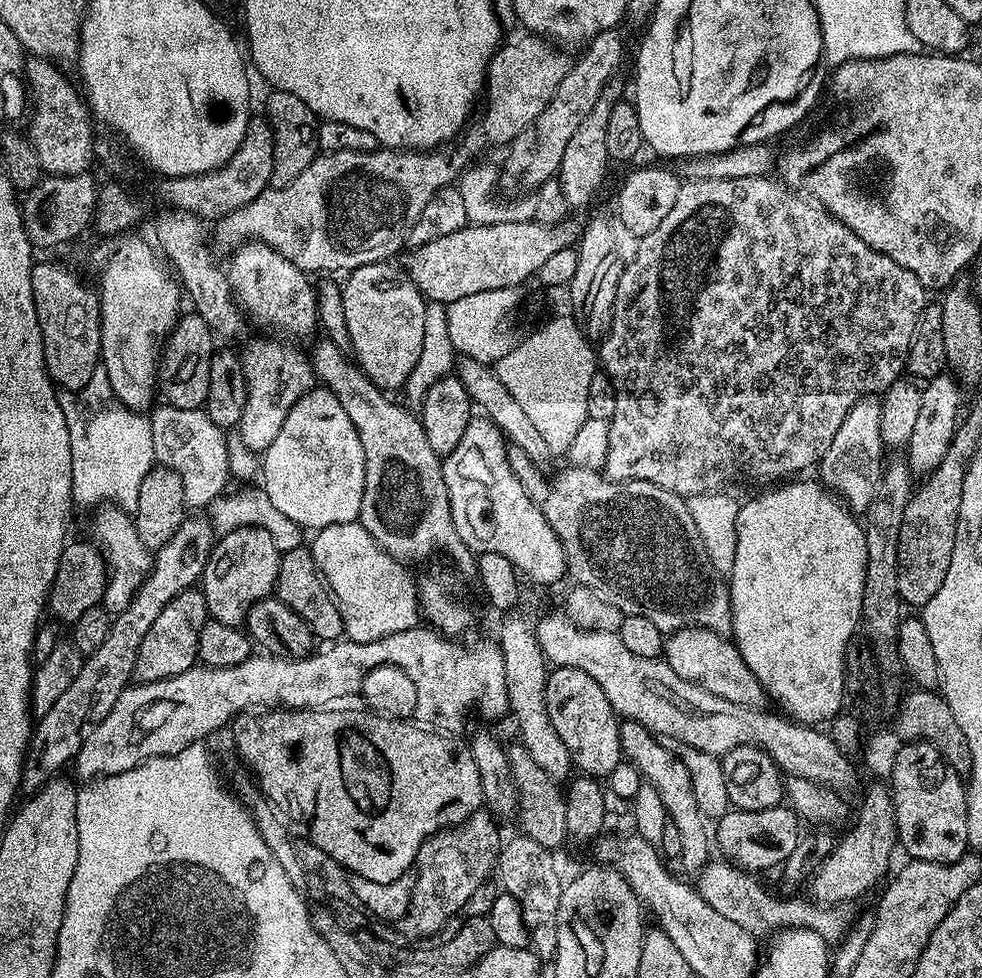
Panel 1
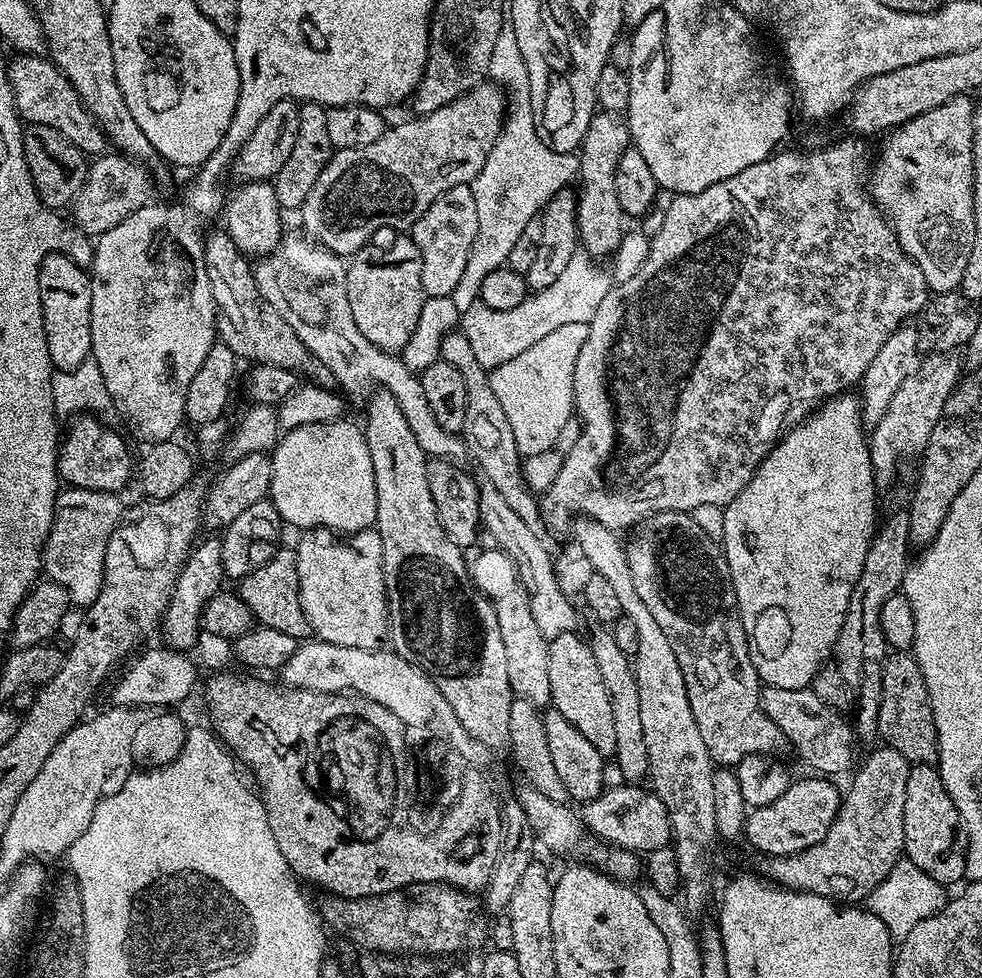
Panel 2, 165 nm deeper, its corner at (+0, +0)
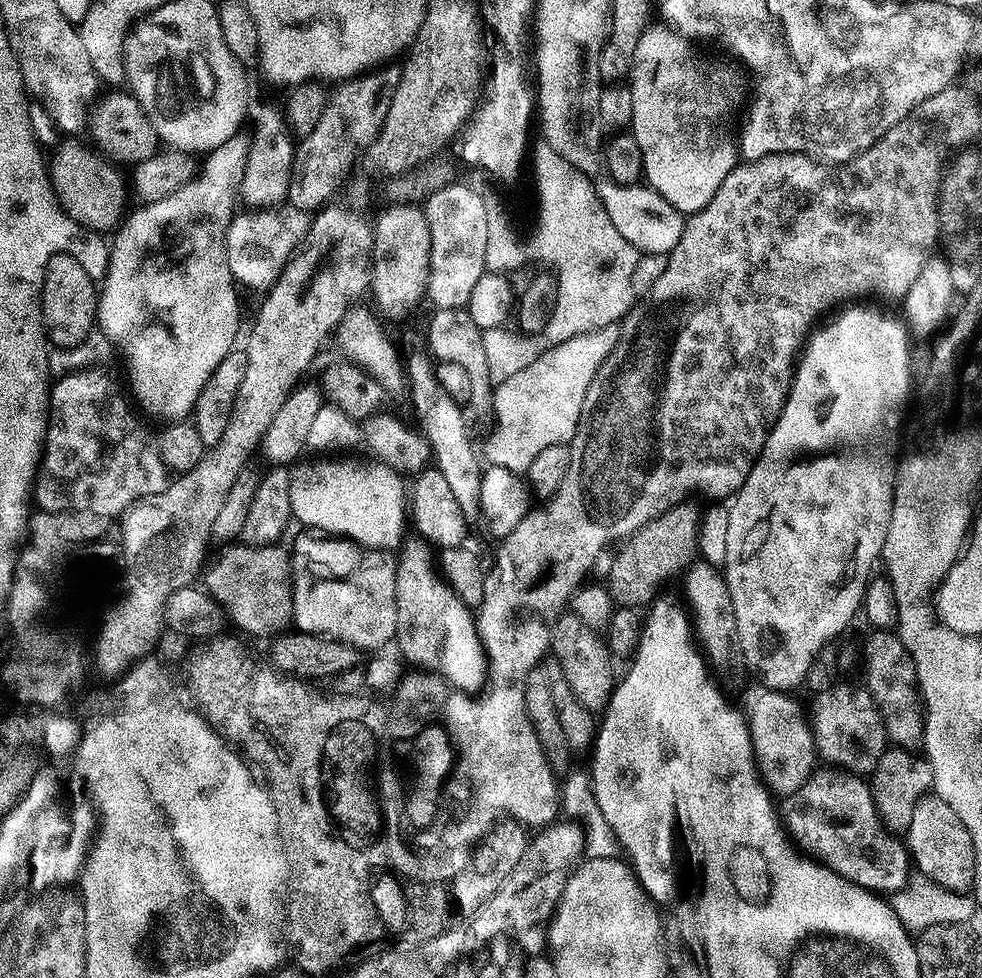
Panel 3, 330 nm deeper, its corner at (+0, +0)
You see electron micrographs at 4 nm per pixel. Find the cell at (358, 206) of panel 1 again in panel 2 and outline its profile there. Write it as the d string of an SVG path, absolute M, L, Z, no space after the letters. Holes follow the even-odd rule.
M485 82L474 86L466 94L454 98L446 106L433 112L413 115L413 120L385 127L382 138L370 142L370 146L358 146L354 150L338 148L326 162L318 182L306 194L306 202L298 210L304 223L303 235L330 249L335 256L351 258L357 250L365 247L379 228L411 229L412 223L446 190L454 186L471 185L476 175L486 166L490 150L504 129L504 117L508 111L508 96L499 84Z

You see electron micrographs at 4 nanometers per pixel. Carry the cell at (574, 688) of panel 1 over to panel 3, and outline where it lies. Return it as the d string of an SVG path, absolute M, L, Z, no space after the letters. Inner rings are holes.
M571 614L559 616L556 619L556 628L552 632L550 652L562 666L562 674L566 674L566 682L570 682L570 690L574 690L574 698L578 698L578 702L582 702L582 706L586 706L589 710L603 709L607 705L609 697L612 696L614 687L614 676L612 680L614 657L609 652L608 645L604 643L601 633L595 628L586 626L586 622L582 622L582 618Z

